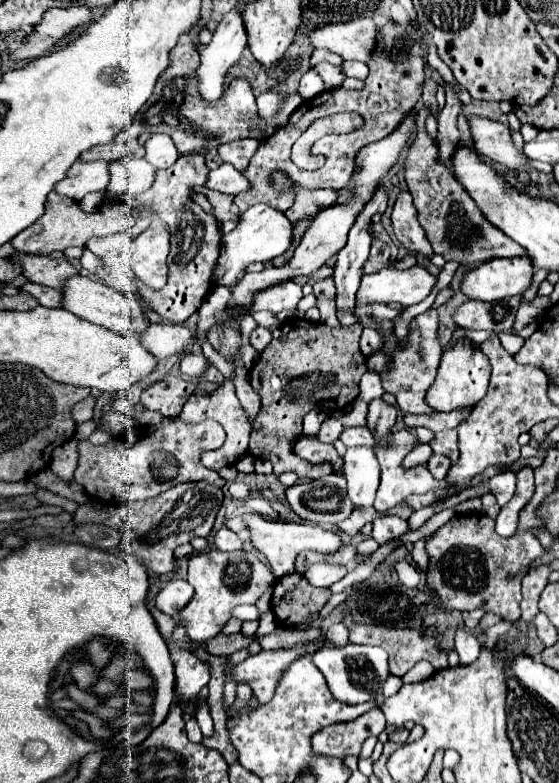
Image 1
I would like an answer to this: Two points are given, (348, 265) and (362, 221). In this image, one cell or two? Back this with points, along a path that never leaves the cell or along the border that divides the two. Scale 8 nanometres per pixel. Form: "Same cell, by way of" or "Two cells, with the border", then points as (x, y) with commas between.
Same cell, by way of (344, 257), (347, 250), (353, 236)

